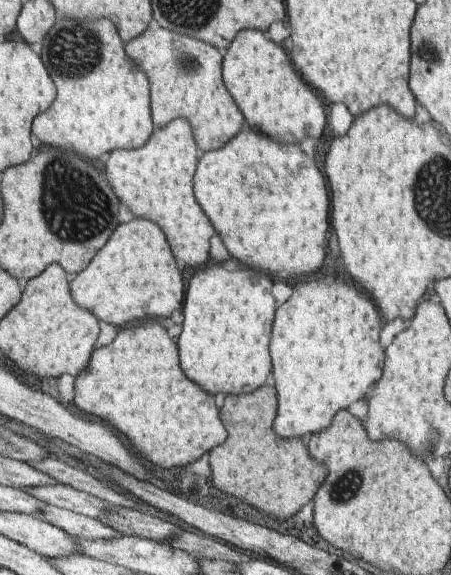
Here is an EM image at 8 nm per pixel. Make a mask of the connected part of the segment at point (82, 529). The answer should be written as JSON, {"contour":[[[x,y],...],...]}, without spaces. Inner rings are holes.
{"contour":[[[46,504],[37,516],[43,521],[65,530],[65,533],[74,538],[85,538],[88,540],[106,540],[121,534],[118,534],[113,528],[103,525],[99,520],[78,514],[68,509]]]}

